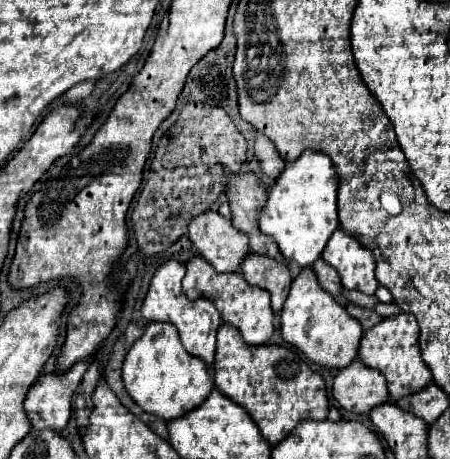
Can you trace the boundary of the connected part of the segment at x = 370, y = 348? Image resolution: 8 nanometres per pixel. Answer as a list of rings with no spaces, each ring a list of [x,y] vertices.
[[[399,313],[395,317],[387,317],[381,323],[377,323],[377,327],[371,327],[369,331],[365,331],[361,337],[359,359],[367,367],[379,369],[385,375],[391,399],[411,395],[433,381],[429,367],[421,359],[417,337],[419,337],[419,325],[417,325],[415,315],[411,315],[411,313],[409,315]]]

